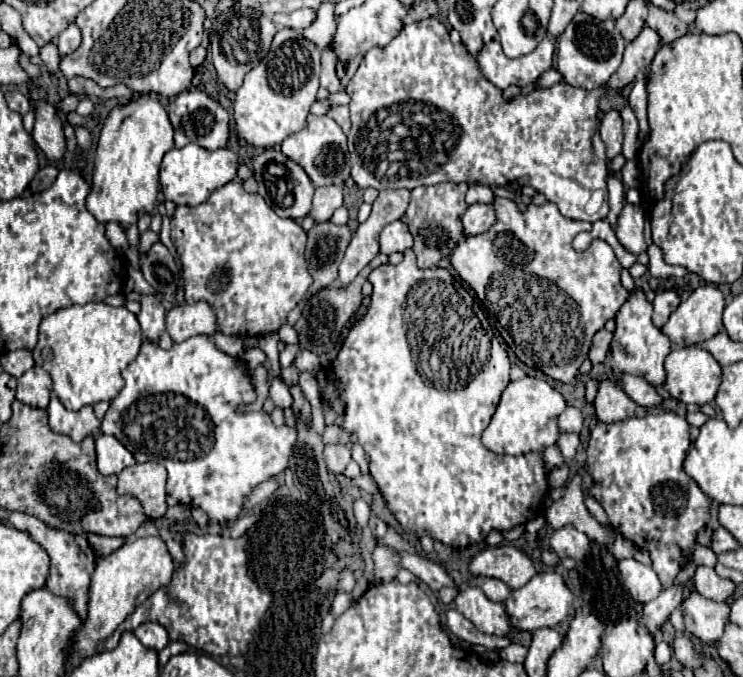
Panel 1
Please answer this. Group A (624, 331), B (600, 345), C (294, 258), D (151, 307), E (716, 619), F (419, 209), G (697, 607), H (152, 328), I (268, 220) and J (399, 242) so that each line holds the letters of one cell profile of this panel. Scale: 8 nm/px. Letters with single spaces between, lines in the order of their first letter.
A
B
C I
D H
E G
F
J

